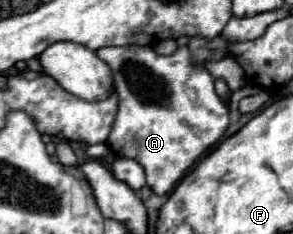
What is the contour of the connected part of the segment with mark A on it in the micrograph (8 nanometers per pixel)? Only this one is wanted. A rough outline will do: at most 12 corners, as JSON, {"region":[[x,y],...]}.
{"region":[[186,46],[100,48],[114,154],[164,196],[222,138],[229,108]]}

